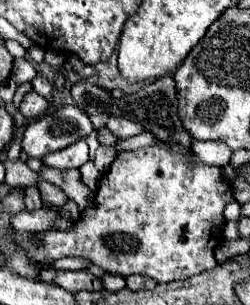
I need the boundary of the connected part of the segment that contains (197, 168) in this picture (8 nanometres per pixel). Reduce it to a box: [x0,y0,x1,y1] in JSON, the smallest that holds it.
[16,142,234,284]

